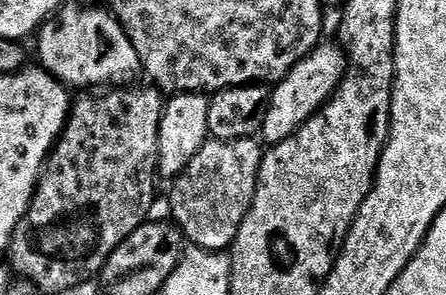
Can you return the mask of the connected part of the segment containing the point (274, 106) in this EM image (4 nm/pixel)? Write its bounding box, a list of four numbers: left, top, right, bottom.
[259,44,346,148]

